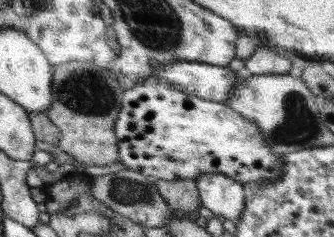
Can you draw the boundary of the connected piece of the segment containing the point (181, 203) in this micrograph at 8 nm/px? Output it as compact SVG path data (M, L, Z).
M162 179L154 180L158 192L162 198L170 204L173 210L198 211L202 205L200 201L199 191L194 181L188 179L176 179L176 181L162 181Z

